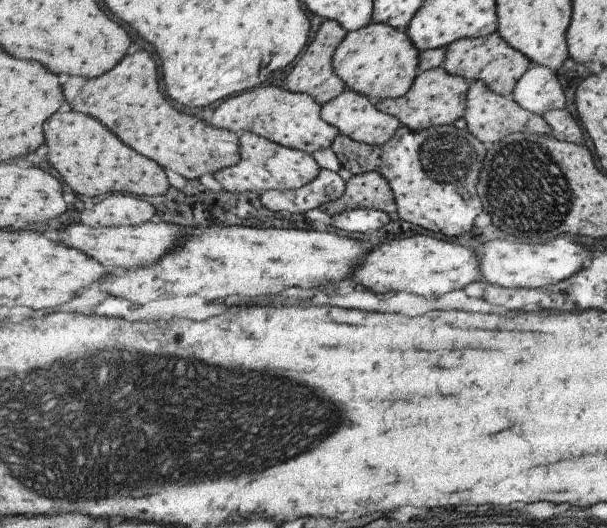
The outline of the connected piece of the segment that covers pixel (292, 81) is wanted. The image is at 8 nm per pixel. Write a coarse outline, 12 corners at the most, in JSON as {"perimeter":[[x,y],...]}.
{"perimeter":[[325,20],[284,81],[321,105],[344,93],[334,56],[348,32]]}

